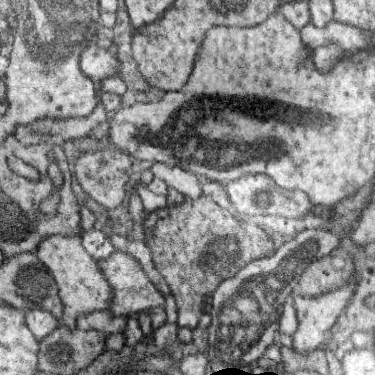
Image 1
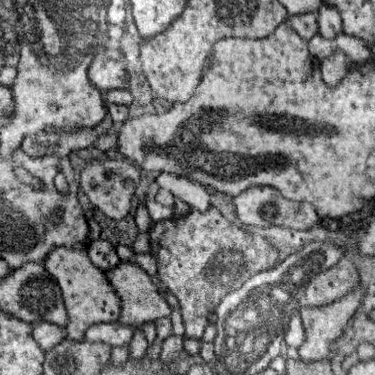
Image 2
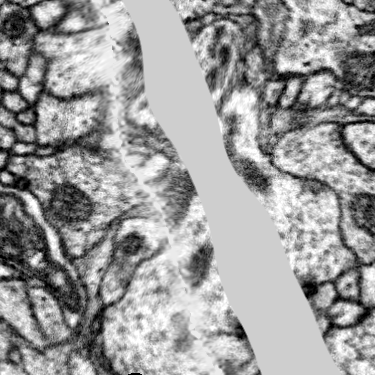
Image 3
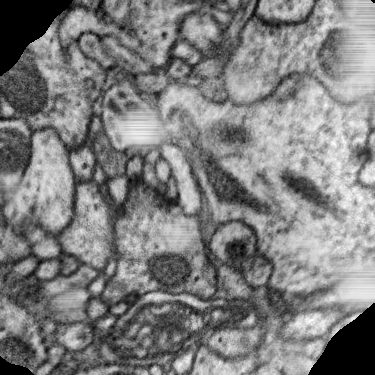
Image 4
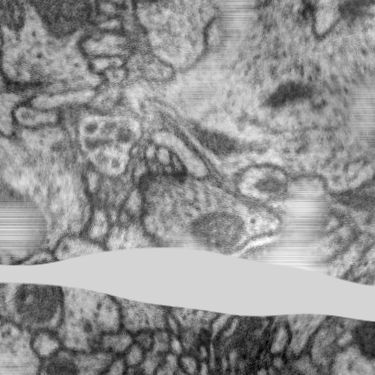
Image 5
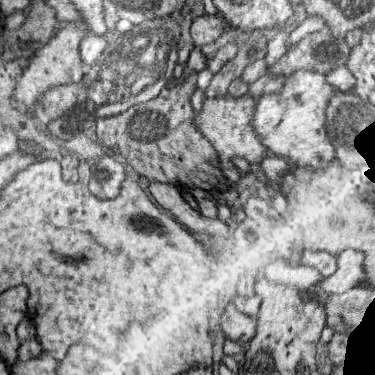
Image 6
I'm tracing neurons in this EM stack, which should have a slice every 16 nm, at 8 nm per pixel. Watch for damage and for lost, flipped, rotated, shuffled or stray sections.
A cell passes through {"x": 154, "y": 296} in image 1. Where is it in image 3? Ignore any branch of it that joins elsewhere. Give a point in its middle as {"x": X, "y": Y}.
{"x": 56, "y": 123}

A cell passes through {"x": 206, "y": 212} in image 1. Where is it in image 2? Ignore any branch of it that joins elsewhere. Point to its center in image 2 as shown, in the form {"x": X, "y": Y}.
{"x": 201, "y": 257}

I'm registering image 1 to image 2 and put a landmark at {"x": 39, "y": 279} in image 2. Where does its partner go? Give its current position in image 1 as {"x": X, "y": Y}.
{"x": 33, "y": 269}

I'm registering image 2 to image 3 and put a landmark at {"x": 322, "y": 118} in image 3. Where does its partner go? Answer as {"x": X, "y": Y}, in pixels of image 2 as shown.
{"x": 136, "y": 58}

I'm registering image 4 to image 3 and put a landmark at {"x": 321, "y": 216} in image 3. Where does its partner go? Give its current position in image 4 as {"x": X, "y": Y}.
{"x": 314, "y": 106}

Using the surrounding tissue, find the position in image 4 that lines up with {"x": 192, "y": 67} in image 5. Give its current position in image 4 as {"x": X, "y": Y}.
{"x": 246, "y": 105}

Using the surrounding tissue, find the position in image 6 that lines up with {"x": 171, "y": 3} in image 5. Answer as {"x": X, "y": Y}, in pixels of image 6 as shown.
{"x": 182, "y": 357}

